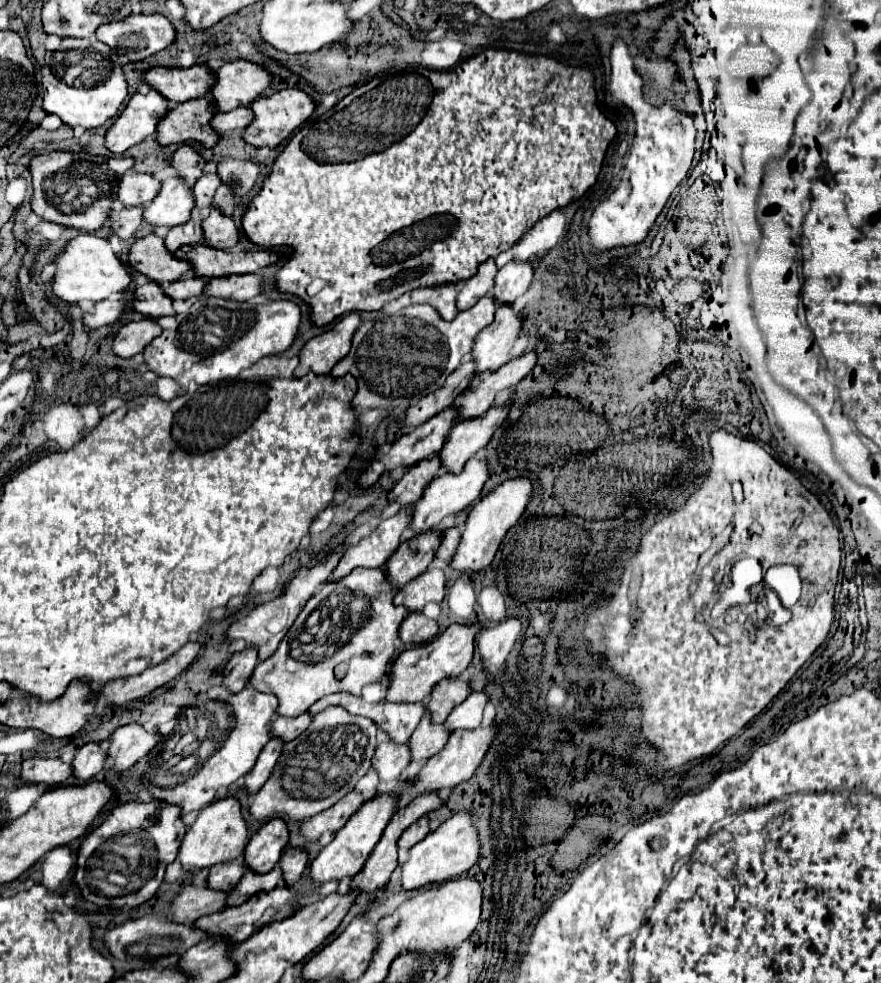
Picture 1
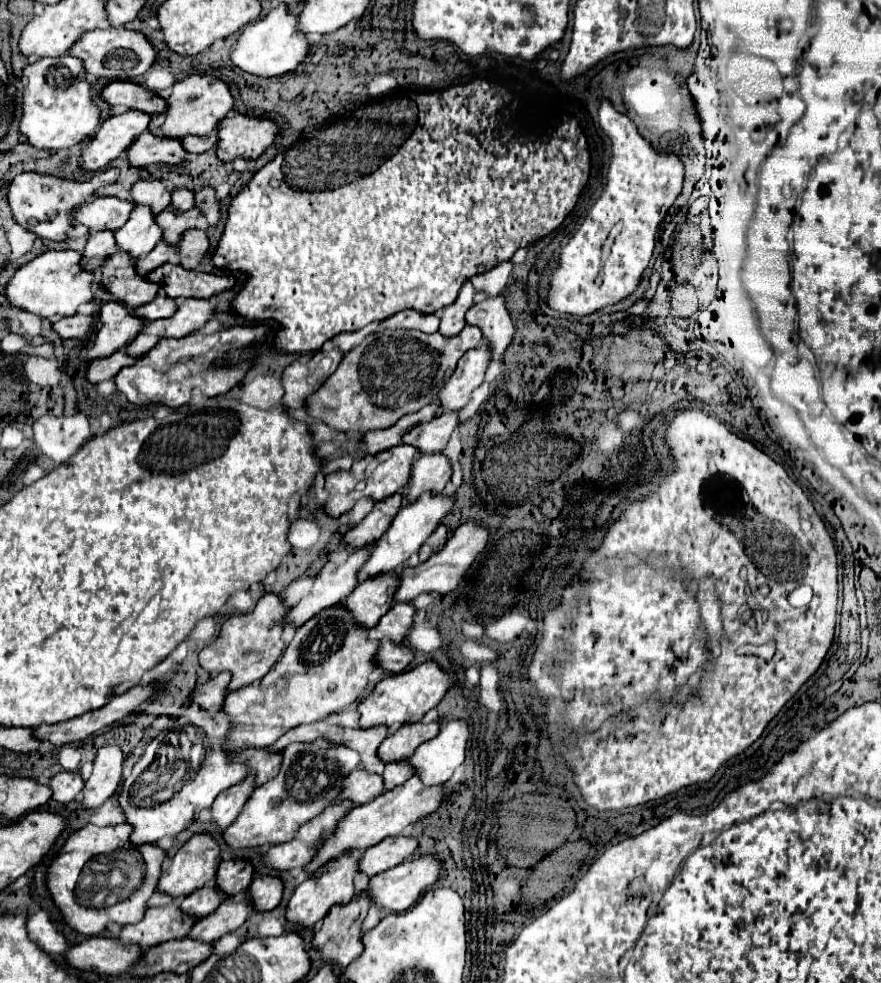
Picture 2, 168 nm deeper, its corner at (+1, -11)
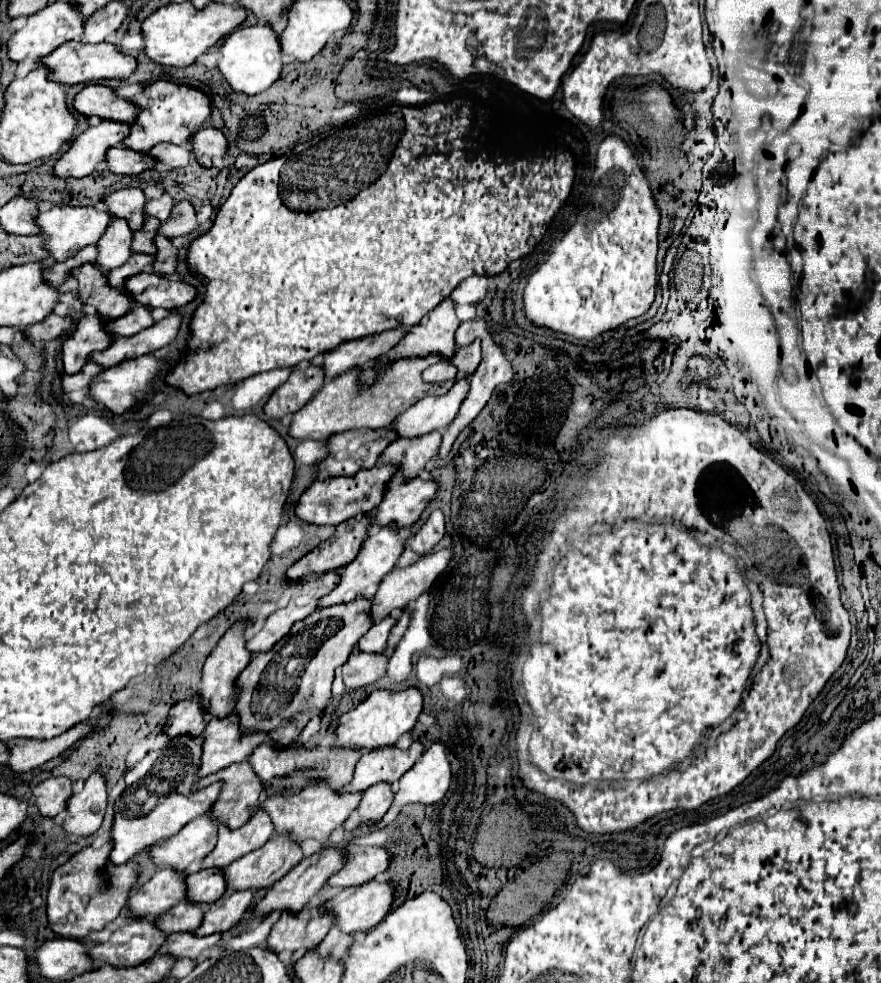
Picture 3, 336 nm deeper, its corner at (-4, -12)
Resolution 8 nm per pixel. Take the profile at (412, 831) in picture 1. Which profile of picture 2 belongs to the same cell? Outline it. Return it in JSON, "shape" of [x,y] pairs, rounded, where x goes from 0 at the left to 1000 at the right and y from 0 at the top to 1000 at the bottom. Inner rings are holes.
{"shape":[[[442,851],[428,858],[428,862],[421,862],[414,866],[407,874],[407,888],[423,892],[430,890],[432,886],[439,886],[442,882],[448,882],[451,878],[457,878],[469,870],[473,862],[473,854],[469,851]]]}

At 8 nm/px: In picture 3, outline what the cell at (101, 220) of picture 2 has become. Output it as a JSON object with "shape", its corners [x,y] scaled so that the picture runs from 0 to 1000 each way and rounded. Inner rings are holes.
{"shape":[[[70,210],[70,212],[59,212],[54,216],[43,218],[43,228],[48,232],[48,240],[52,240],[52,254],[59,256],[59,262],[64,267],[77,264],[84,260],[84,256],[93,254],[100,248],[109,248],[116,242],[116,236],[120,236],[120,230],[125,230],[125,216],[120,214],[109,214],[107,210]]]}

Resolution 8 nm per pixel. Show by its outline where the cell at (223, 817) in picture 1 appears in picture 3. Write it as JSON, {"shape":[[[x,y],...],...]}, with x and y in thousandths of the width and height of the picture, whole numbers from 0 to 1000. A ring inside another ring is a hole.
{"shape":[[[186,883],[148,909],[145,924],[152,932],[177,934],[177,930],[191,928],[207,916],[211,916],[211,889]]]}

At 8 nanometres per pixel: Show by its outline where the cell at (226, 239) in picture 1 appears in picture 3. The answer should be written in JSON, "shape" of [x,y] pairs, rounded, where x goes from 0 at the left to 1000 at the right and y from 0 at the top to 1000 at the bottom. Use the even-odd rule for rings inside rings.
{"shape":[[[177,240],[175,246],[179,250],[177,267],[175,267],[177,279],[184,279],[184,281],[200,279],[200,273],[202,273],[202,252],[195,250],[195,242]]]}

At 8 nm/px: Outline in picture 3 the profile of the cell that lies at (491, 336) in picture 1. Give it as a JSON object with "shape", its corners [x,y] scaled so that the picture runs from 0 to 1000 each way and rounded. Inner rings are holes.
{"shape":[[[533,383],[518,387],[518,391],[502,403],[484,403],[452,423],[447,435],[456,446],[472,446],[486,442],[490,437],[504,437],[515,423],[520,423],[520,415],[533,397]]]}

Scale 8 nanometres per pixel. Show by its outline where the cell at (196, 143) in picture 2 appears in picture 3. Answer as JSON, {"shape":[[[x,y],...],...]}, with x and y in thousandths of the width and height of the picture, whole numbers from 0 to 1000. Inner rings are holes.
{"shape":[[[179,146],[175,149],[173,153],[168,153],[170,159],[175,159],[179,165],[186,165],[186,167],[193,167],[198,171],[202,169],[213,169],[216,165],[216,149],[207,151],[207,149],[200,149],[200,146]]]}

